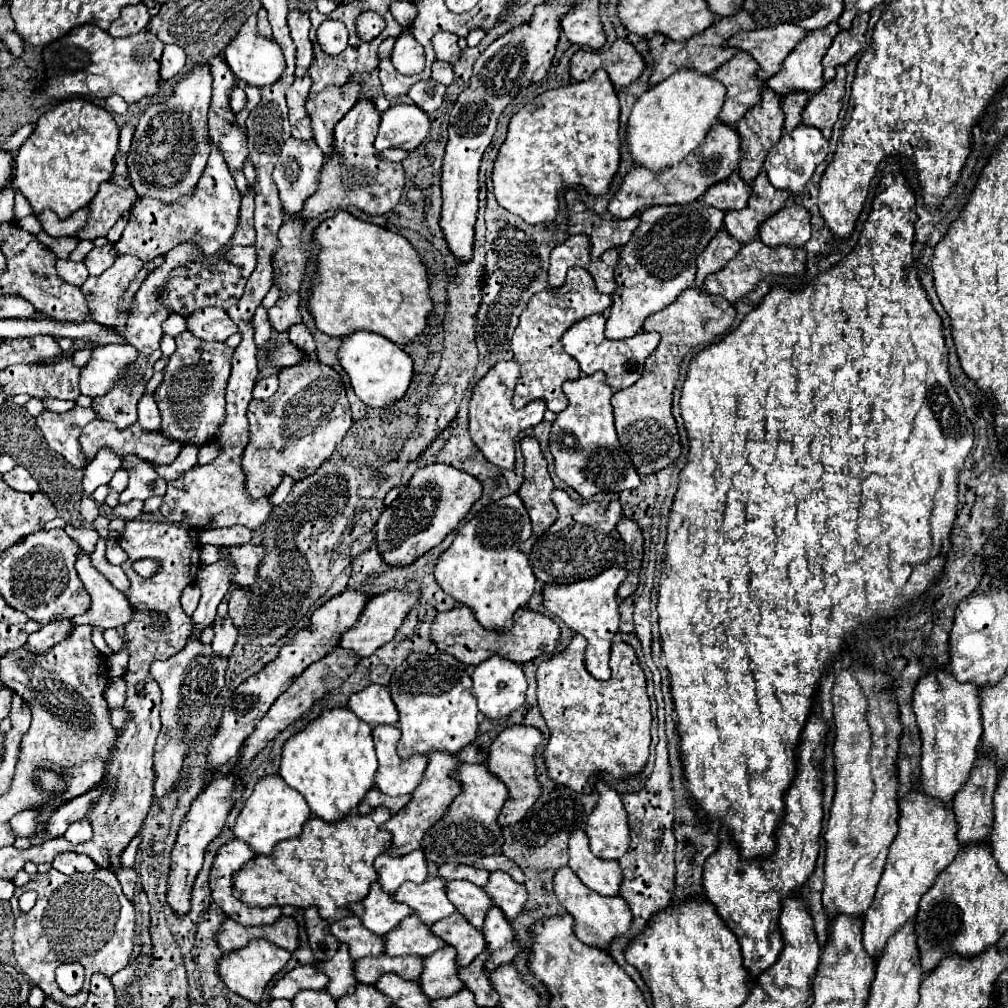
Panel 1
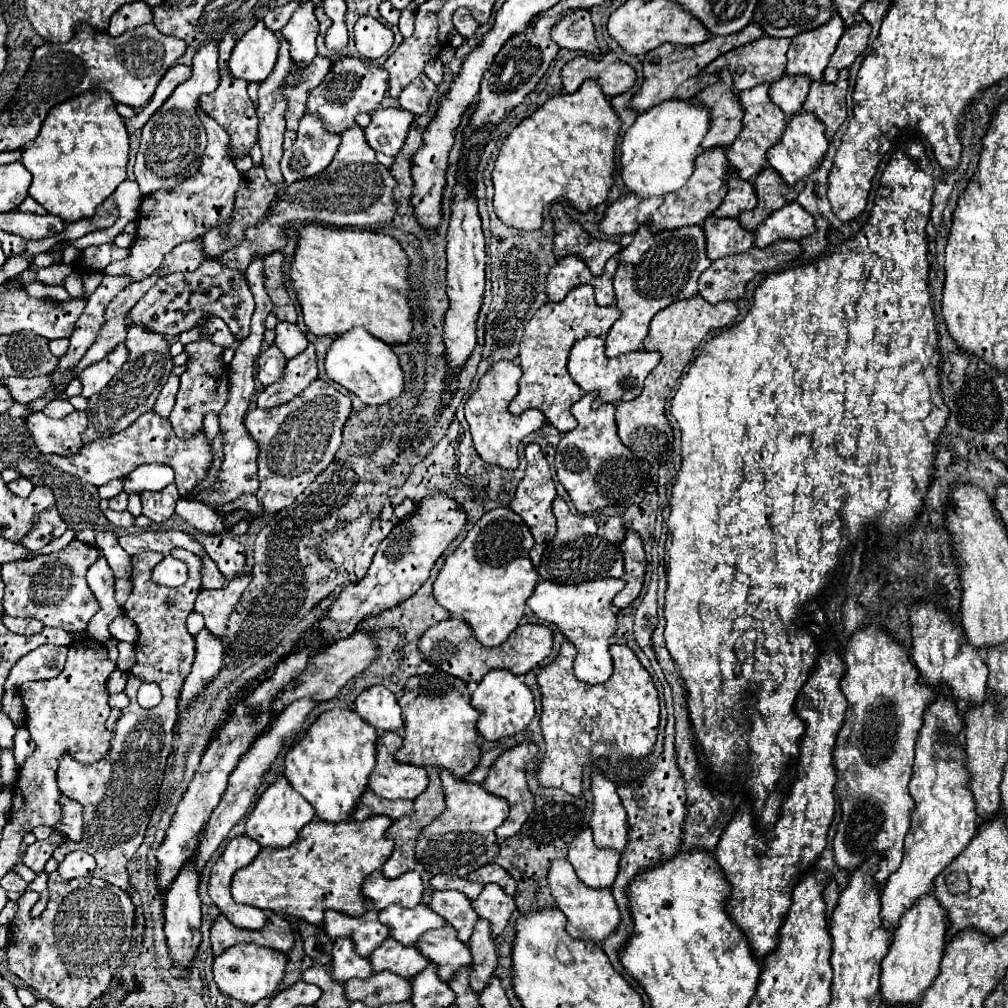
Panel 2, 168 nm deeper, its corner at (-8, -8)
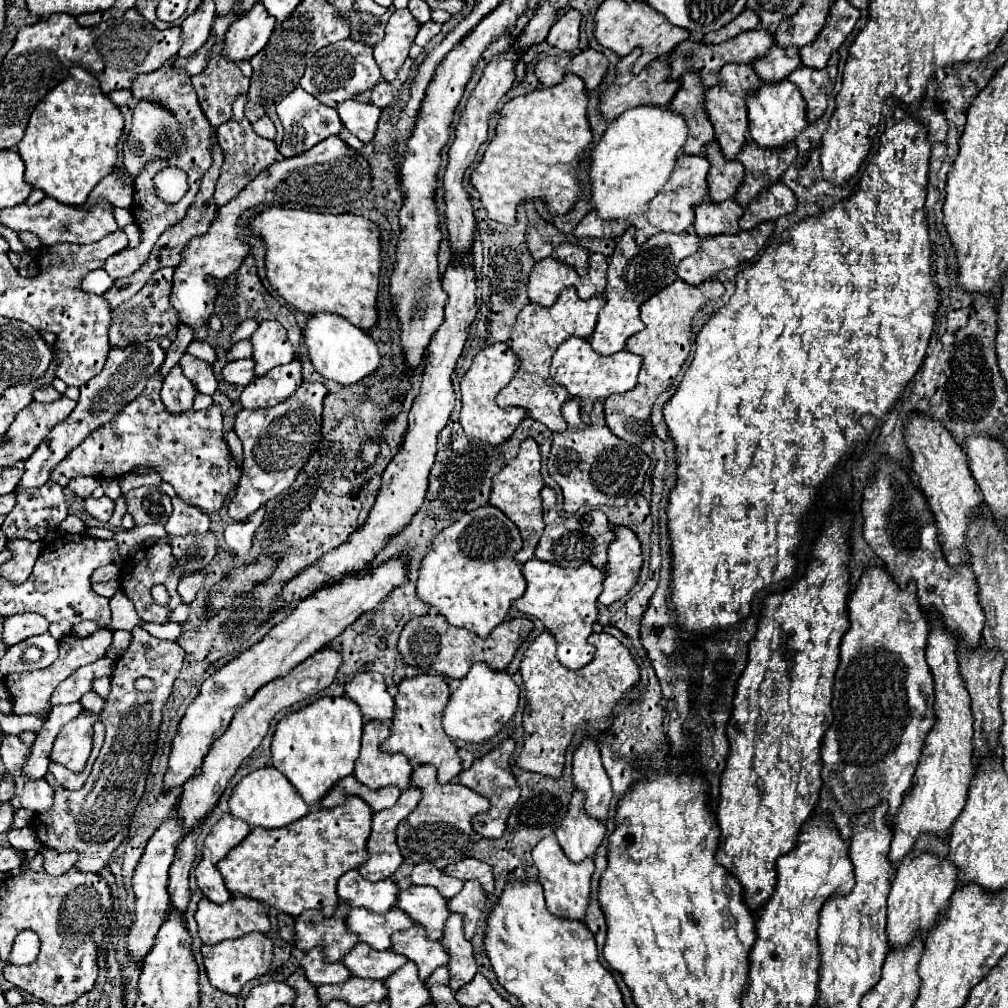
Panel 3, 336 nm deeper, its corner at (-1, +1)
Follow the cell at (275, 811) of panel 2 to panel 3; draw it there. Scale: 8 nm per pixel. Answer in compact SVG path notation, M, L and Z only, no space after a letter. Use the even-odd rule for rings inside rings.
M267 766L267 768L253 770L233 788L229 798L229 810L233 816L245 820L251 828L257 828L257 826L283 828L303 818L309 812L309 806L305 804L301 794L293 788L293 784L289 784L289 780L283 778L279 770L275 770L273 766Z

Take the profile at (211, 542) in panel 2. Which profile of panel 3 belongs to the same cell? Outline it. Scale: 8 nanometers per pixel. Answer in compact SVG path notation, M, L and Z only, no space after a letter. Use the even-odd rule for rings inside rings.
M175 496L173 498L173 512L169 516L169 522L165 524L165 530L169 534L179 534L179 536L205 534L209 530L207 520L209 520L209 516L203 510L189 506L179 496Z

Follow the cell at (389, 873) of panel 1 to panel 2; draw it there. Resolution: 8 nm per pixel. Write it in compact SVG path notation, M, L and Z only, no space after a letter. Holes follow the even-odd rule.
M376 869L362 883L362 891L368 899L374 901L374 907L378 911L392 903L400 903L402 907L414 907L422 901L424 883L418 871L408 871L396 879L388 879L380 869Z

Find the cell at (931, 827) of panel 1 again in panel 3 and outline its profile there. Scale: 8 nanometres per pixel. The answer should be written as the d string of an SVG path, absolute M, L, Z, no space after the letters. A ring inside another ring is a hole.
M929 618L929 640L927 640L927 664L931 668L933 680L935 680L935 726L929 732L927 740L925 740L925 750L919 758L913 782L903 798L903 806L899 806L899 814L895 814L893 818L893 842L891 842L891 852L889 858L893 864L899 864L913 848L915 840L925 834L925 832L935 832L941 838L945 838L951 832L953 822L957 820L957 816L961 814L965 800L967 800L967 790L973 778L973 716L969 710L969 692L965 690L965 682L961 678L959 672L959 662L957 662L957 646L953 642L953 638L949 638L949 634L945 634L945 630L941 630L941 622L937 622L937 618Z

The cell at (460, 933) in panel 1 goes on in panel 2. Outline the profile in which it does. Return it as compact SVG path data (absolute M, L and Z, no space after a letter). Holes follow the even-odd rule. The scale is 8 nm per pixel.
M444 925L440 929L426 931L416 947L422 955L426 955L432 963L438 963L438 975L442 981L450 981L452 975L472 963L472 951L468 951L468 943L456 939L456 929Z

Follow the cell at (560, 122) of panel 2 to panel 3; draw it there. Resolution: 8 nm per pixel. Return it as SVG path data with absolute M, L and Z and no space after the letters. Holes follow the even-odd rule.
M567 74L551 88L533 90L509 100L499 114L501 118L495 136L469 178L471 186L479 192L487 216L511 226L515 224L519 202L525 200L545 202L553 216L567 214L581 192L577 180L579 158L593 140L587 122L587 94L583 80L575 74Z

